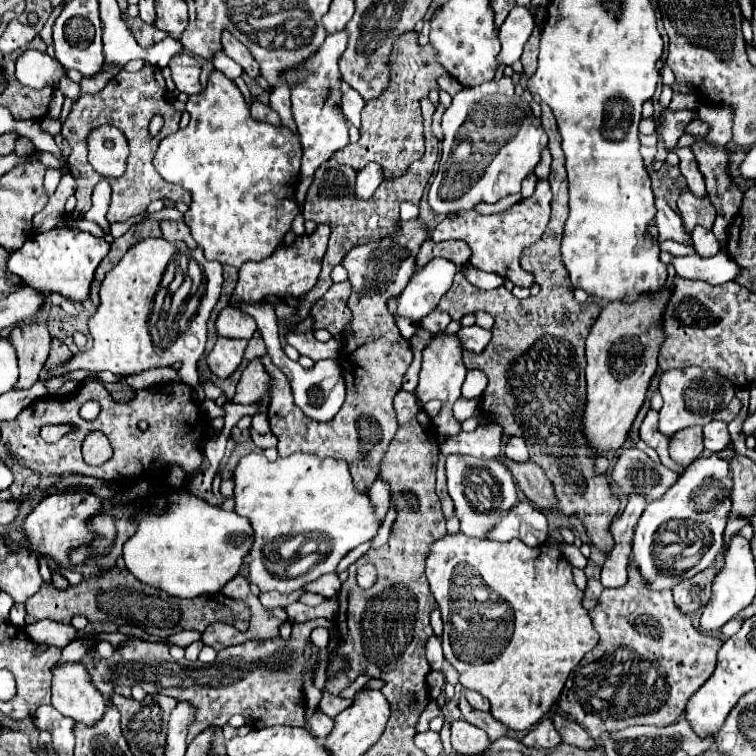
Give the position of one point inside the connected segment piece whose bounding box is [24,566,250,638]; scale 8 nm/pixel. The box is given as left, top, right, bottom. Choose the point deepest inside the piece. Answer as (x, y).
(116, 596)

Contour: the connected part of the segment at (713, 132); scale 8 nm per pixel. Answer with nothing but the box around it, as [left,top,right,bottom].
[698,104,734,146]

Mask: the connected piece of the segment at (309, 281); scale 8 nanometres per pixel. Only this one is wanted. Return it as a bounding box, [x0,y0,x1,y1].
[232,224,328,300]

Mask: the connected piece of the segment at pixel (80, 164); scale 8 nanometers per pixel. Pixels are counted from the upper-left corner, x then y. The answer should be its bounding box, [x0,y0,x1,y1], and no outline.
[62,64,190,222]

